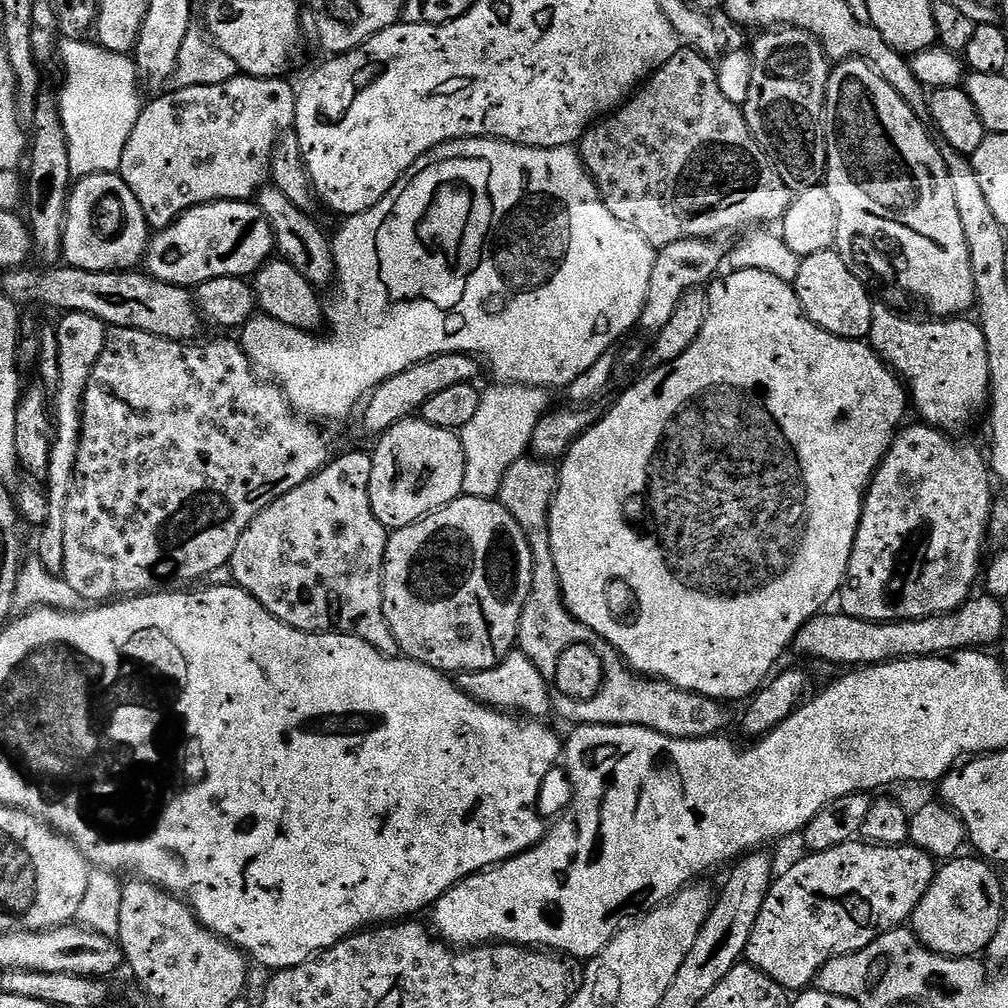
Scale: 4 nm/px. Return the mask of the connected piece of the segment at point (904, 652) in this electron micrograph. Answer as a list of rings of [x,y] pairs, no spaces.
[[[987,594],[969,598],[961,608],[944,616],[927,616],[921,620],[890,620],[877,622],[853,616],[821,614],[806,622],[796,635],[794,652],[828,664],[867,666],[888,664],[892,660],[917,660],[923,656],[947,656],[965,650],[980,650],[992,644],[1004,632],[1004,607]]]

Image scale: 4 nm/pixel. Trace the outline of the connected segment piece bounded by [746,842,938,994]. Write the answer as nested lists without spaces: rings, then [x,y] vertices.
[[[867,842],[834,846],[834,850],[814,852],[805,857],[773,879],[766,902],[762,902],[758,922],[754,922],[746,953],[747,963],[792,994],[805,991],[826,962],[862,950],[879,938],[881,932],[889,932],[911,921],[912,911],[922,894],[926,894],[938,867],[937,861],[920,848],[877,846]]]

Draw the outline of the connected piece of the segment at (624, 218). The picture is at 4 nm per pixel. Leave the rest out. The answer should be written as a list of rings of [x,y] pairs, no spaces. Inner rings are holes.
[[[691,50],[676,52],[674,58],[670,58],[670,62],[666,62],[666,66],[662,66],[648,77],[615,112],[593,124],[578,141],[580,158],[584,161],[584,167],[587,168],[588,173],[591,174],[592,181],[596,183],[606,210],[610,210],[610,214],[614,214],[614,218],[618,218],[618,222],[622,222],[626,227],[642,234],[642,238],[646,238],[646,242],[650,242],[657,250],[683,240],[716,238],[712,236],[718,235],[719,232],[736,232],[739,228],[750,227],[751,224],[772,226],[774,223],[773,225],[775,225],[777,222],[783,221],[794,195],[782,182],[775,166],[761,152],[758,142],[752,136],[752,131],[748,129],[741,105],[730,102],[730,98],[726,98],[726,94],[722,94],[722,86],[718,86],[716,69],[717,65],[713,61],[707,60],[701,52]]]

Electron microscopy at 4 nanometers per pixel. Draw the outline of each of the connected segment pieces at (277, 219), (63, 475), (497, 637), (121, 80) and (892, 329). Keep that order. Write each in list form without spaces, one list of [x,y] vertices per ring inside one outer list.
[[[271,186],[261,188],[258,193],[258,203],[262,214],[266,214],[272,227],[276,239],[276,252],[283,260],[290,262],[290,266],[294,266],[294,270],[298,270],[298,274],[302,274],[302,278],[309,280],[318,290],[324,290],[327,284],[329,287],[336,278],[336,263],[329,233],[324,233],[311,220],[313,217],[309,213],[294,206],[294,202],[290,202],[290,198],[282,194],[282,190]]]
[[[70,312],[61,315],[58,320],[58,358],[61,362],[60,388],[54,393],[54,435],[50,450],[50,470],[46,481],[50,514],[43,528],[39,529],[36,540],[35,559],[46,566],[52,576],[60,576],[64,571],[64,531],[66,519],[66,502],[70,498],[70,486],[74,480],[74,466],[78,462],[80,429],[84,417],[84,392],[88,389],[90,374],[102,354],[108,341],[109,329],[101,320],[85,312]]]
[[[461,495],[454,502],[436,512],[424,517],[424,519],[405,528],[397,528],[388,537],[386,546],[386,558],[384,559],[384,613],[386,622],[398,642],[401,653],[407,659],[417,660],[423,664],[429,664],[431,668],[437,668],[445,674],[463,674],[465,672],[481,672],[496,668],[517,647],[518,626],[522,618],[522,610],[526,606],[526,598],[530,594],[530,582],[532,581],[532,555],[530,554],[530,542],[526,542],[526,534],[522,534],[522,526],[514,522],[514,514],[502,506],[496,498],[474,498]]]
[[[61,39],[59,43],[60,60],[64,63],[64,89],[59,89],[58,99],[66,142],[70,146],[73,177],[119,173],[122,150],[126,150],[126,142],[145,106],[136,89],[138,69],[135,59],[123,52],[101,48],[87,39]]]
[[[877,303],[872,309],[872,321],[870,322],[870,334],[867,343],[876,352],[876,355],[896,373],[897,377],[902,381],[908,390],[911,407],[917,412],[919,419],[927,424],[930,428],[939,428],[941,432],[949,434],[957,434],[972,420],[972,412],[976,412],[985,407],[989,403],[988,387],[990,386],[990,358],[986,358],[986,338],[982,334],[979,323],[972,318],[932,318],[929,324],[919,324],[916,320],[903,320],[900,316],[895,316],[886,305]]]

